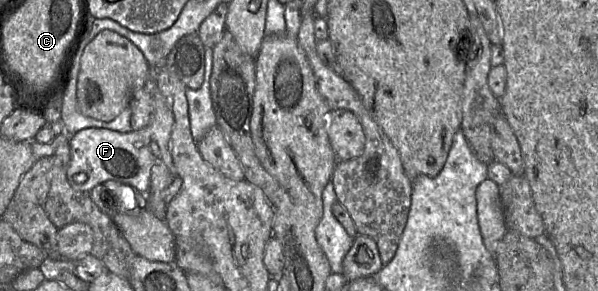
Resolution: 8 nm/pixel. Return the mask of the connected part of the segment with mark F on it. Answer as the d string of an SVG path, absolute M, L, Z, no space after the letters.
M150 68L150 78L145 86L152 97L154 106L153 118L148 126L128 133L92 127L82 129L69 138L70 162L67 168L67 178L73 189L89 192L96 185L112 180L134 187L147 198L151 168L155 164L164 163L170 172L174 173L169 151L170 136L174 125L171 100L159 91L154 81L152 68Z

